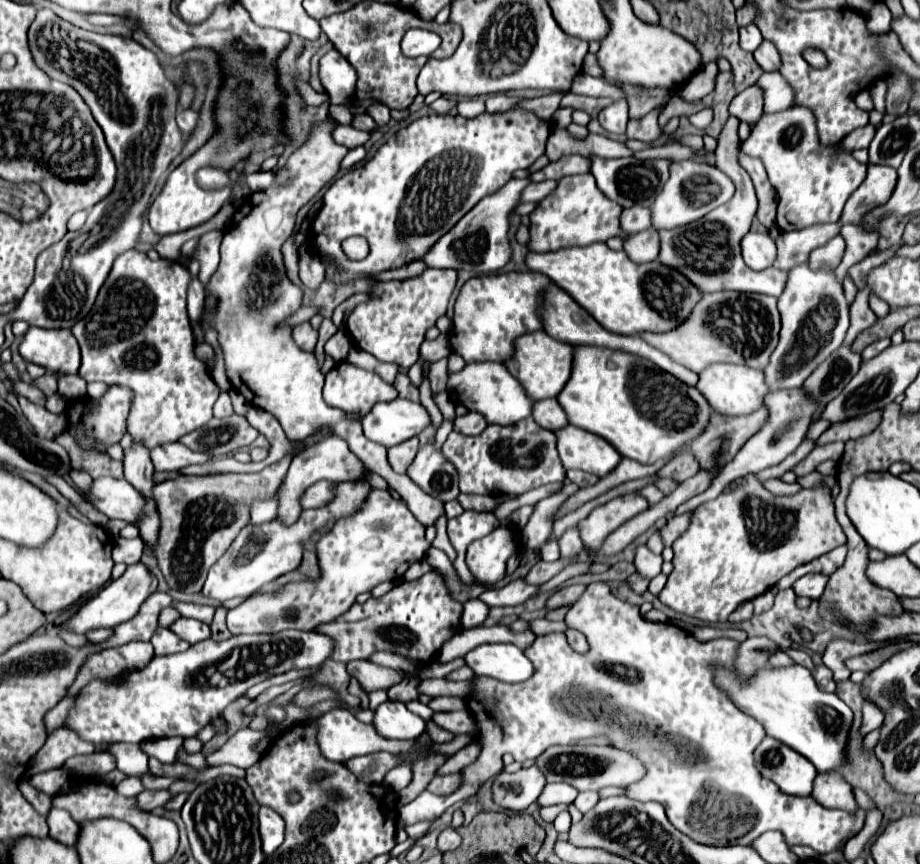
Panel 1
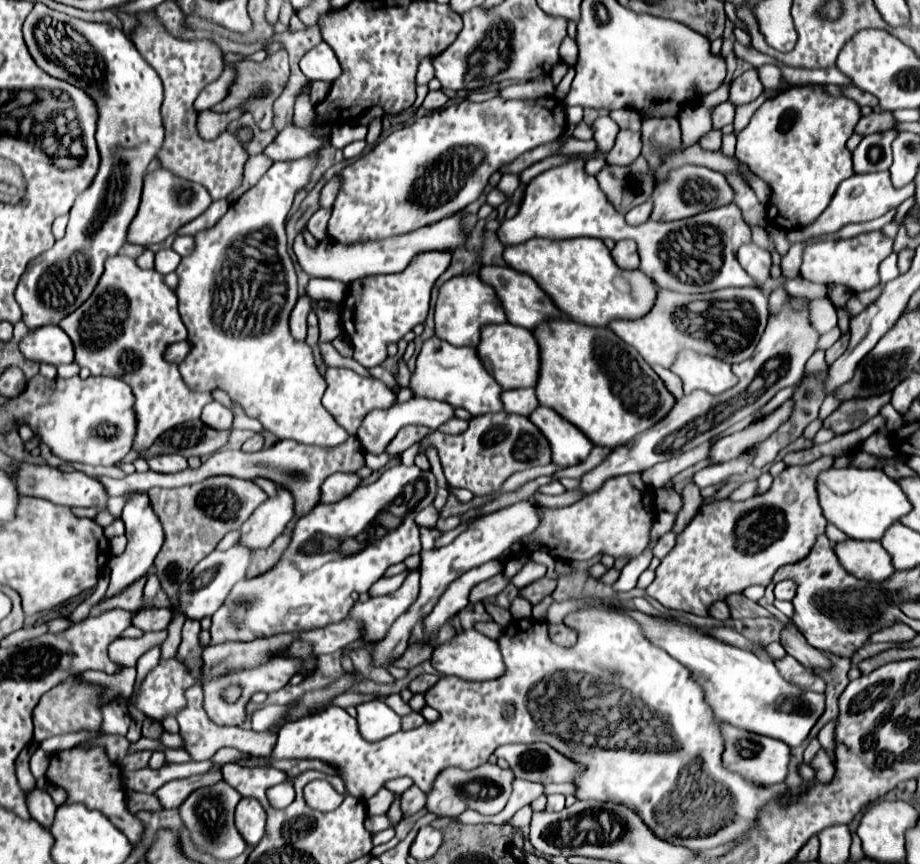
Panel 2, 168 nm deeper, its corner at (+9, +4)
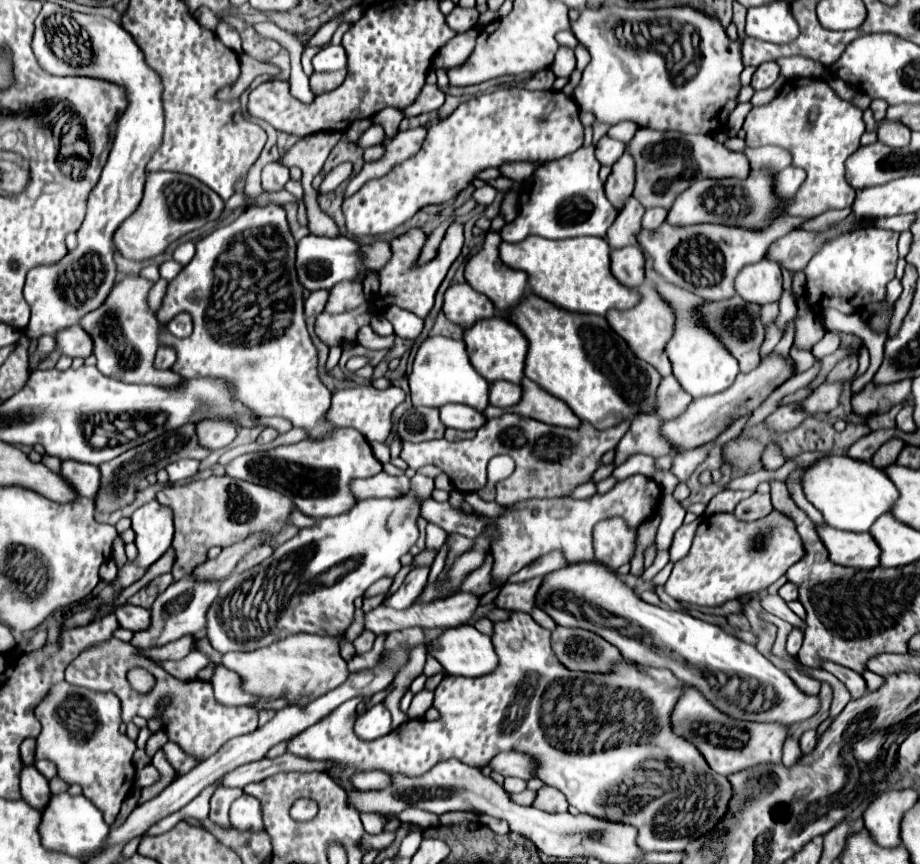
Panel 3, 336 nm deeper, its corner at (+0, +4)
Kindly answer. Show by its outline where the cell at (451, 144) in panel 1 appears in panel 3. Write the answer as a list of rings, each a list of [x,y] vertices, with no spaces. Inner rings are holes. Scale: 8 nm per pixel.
[[[510,88],[510,90],[496,90],[492,94],[478,96],[474,100],[468,100],[460,104],[452,116],[446,120],[434,120],[428,124],[428,136],[422,146],[422,150],[392,168],[386,176],[366,182],[356,194],[348,196],[342,204],[342,212],[346,216],[346,228],[354,236],[378,236],[384,232],[394,230],[408,218],[412,218],[422,206],[426,204],[442,204],[450,202],[458,196],[462,188],[466,188],[474,174],[490,168],[490,166],[502,166],[506,162],[550,162],[556,158],[562,158],[566,154],[576,152],[582,146],[582,124],[578,118],[580,110],[576,102],[566,96],[564,92],[556,90],[524,90],[524,88]]]

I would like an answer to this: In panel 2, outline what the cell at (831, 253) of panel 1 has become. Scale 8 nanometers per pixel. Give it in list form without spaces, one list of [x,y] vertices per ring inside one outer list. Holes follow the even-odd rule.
[[[867,232],[867,234],[859,234],[855,238],[845,238],[845,240],[811,242],[803,250],[801,274],[807,280],[817,282],[817,284],[841,282],[841,284],[851,286],[855,292],[863,292],[863,290],[871,290],[879,282],[877,266],[891,252],[893,252],[893,240],[881,232]]]

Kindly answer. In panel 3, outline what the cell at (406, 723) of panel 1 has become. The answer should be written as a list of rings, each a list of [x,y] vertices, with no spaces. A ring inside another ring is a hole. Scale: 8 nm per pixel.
[[[376,704],[368,712],[356,718],[354,722],[354,734],[360,740],[376,740],[392,730],[390,724],[390,712],[384,708],[384,704]]]

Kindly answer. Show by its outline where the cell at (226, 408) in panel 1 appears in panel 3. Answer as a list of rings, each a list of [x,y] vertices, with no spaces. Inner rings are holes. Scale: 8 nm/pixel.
[[[204,420],[196,424],[196,436],[202,448],[220,450],[236,438],[236,426],[230,420]]]

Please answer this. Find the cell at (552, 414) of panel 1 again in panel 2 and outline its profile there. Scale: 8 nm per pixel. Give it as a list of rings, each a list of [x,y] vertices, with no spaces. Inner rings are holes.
[[[521,388],[521,390],[505,390],[503,404],[505,412],[531,416],[531,412],[539,406],[539,400],[535,396],[535,388]]]

